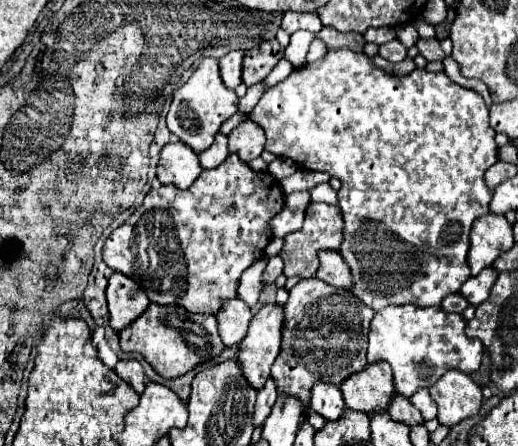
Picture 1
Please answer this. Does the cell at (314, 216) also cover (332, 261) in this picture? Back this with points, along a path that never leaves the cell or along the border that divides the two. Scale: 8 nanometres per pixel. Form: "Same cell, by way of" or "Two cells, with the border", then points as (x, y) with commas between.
Two cells, with the border (316, 277), (317, 270), (320, 266), (318, 255), (325, 250), (340, 252)

